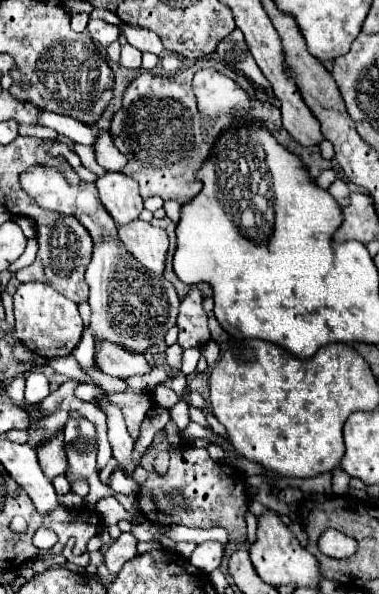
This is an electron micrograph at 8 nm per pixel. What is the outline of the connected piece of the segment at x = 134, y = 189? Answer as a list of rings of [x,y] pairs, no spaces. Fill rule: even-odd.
[[[105,173],[95,181],[99,197],[107,213],[117,225],[125,225],[139,217],[143,211],[143,199],[139,195],[139,185],[133,177],[125,173]]]

